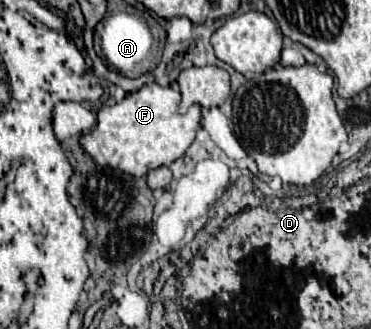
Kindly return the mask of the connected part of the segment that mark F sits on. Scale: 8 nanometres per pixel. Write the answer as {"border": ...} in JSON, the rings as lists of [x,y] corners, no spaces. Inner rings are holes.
{"border":[[[155,82],[145,84],[137,92],[127,94],[115,106],[99,108],[97,110],[95,128],[91,132],[83,134],[79,144],[93,158],[95,164],[121,170],[125,174],[131,174],[133,178],[143,178],[149,170],[159,168],[159,166],[169,166],[171,162],[181,158],[185,154],[185,150],[191,146],[191,142],[195,140],[195,132],[199,130],[199,120],[201,120],[201,108],[199,106],[191,106],[185,114],[179,114],[177,112],[179,100],[181,100],[181,94],[177,90],[173,90],[171,86],[163,88],[163,86],[155,84]]]}

